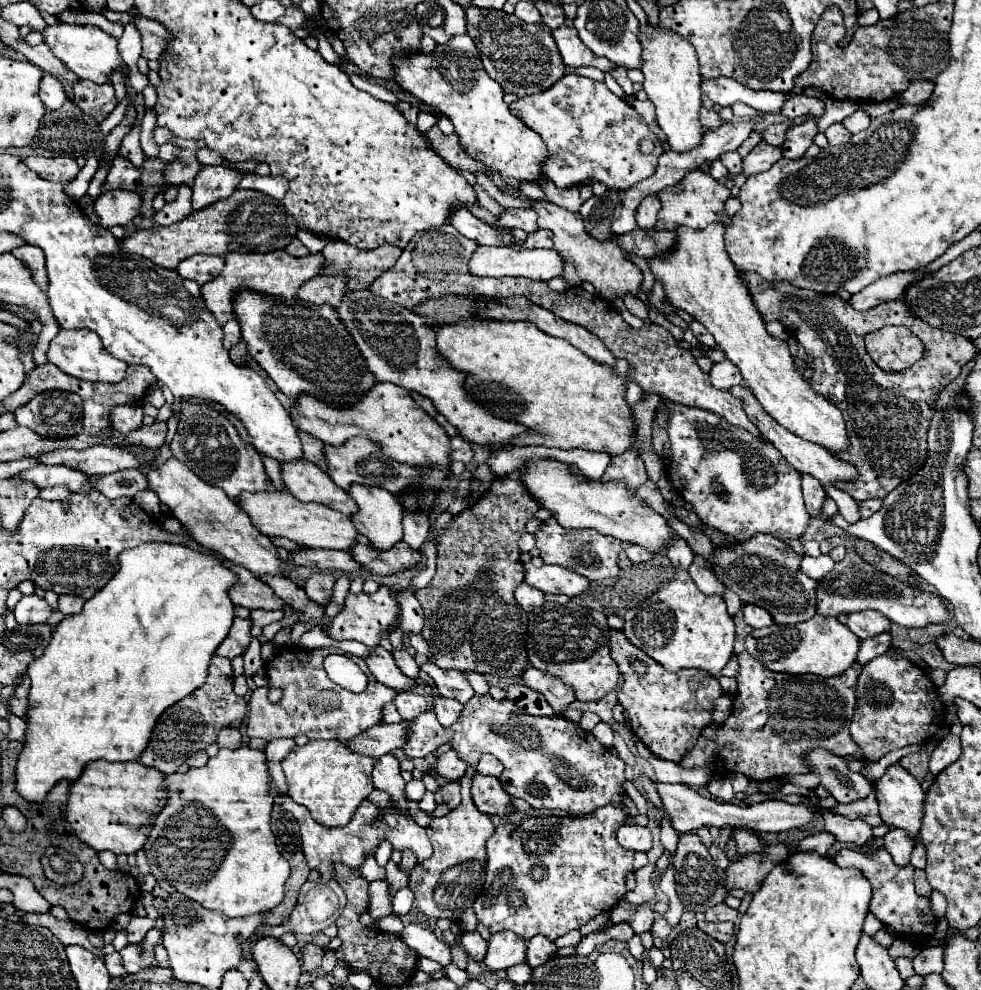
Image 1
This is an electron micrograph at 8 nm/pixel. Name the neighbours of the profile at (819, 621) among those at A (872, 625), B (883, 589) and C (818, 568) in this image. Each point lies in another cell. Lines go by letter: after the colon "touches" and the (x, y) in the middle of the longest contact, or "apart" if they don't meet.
A: touches (853, 632)
B: touches (827, 615)
C: apart

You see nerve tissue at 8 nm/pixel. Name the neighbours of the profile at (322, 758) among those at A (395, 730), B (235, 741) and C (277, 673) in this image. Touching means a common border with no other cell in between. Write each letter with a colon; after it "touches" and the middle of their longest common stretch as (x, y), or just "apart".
A: touches (355, 752)
B: apart
C: touches (327, 739)

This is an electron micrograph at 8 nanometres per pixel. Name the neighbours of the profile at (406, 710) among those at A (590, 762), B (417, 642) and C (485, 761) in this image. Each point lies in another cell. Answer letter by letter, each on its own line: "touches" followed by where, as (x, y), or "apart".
A: touches (418, 716)
B: apart
C: apart

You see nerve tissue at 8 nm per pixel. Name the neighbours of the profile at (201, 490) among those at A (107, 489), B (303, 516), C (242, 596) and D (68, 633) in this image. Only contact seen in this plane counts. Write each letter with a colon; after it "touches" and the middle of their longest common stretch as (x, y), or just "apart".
A: touches (143, 476)
B: touches (251, 520)
C: touches (242, 567)
D: touches (217, 555)

